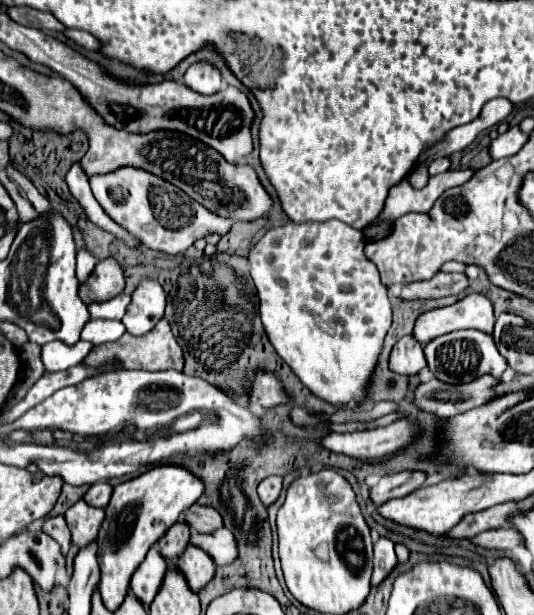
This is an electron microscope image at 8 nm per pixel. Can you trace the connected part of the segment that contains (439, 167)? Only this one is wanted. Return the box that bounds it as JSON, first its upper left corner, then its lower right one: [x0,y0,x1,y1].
[428,157,450,175]

